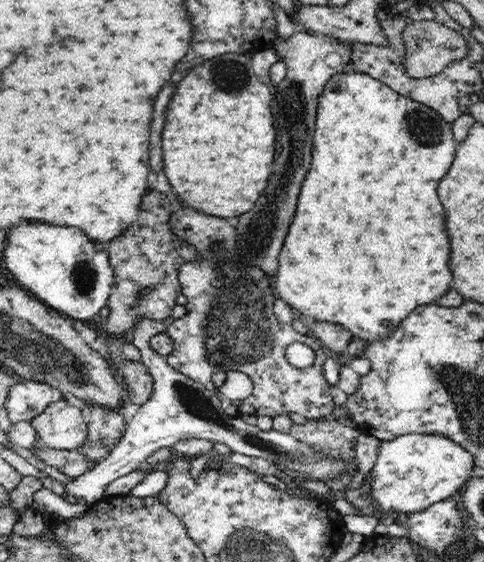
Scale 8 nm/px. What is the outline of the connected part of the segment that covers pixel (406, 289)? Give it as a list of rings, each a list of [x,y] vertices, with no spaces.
[[[346,69],[334,75],[324,87],[319,97],[319,106],[316,115],[316,139],[314,139],[314,155],[312,155],[312,169],[308,171],[308,179],[304,179],[304,187],[298,199],[296,219],[292,223],[292,231],[284,243],[280,253],[280,263],[276,272],[276,293],[295,313],[303,320],[334,323],[345,327],[365,342],[382,341],[390,337],[396,327],[400,326],[404,318],[418,307],[436,301],[446,293],[446,287],[452,283],[452,271],[448,267],[450,257],[450,239],[446,231],[446,217],[444,207],[438,199],[436,187],[440,175],[452,165],[458,143],[454,138],[451,125],[431,107],[418,103],[416,100],[399,94],[385,83],[366,74]]]

